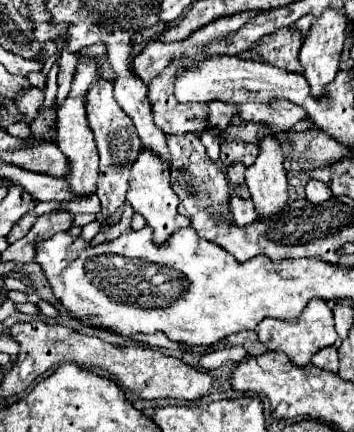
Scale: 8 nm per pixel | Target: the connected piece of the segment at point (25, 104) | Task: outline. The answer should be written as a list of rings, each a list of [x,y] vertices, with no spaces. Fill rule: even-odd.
[[[30,87],[26,93],[28,95],[24,95],[24,99],[22,97],[16,99],[16,107],[26,119],[34,121],[38,117],[38,111],[40,111],[42,103],[44,103],[44,91],[40,91],[36,87]]]

